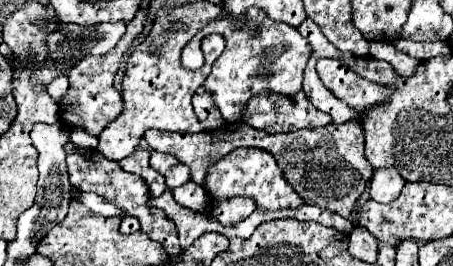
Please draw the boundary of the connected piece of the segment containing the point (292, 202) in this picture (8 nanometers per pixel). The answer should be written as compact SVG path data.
M235 149L227 157L223 157L217 165L209 167L209 177L205 179L205 191L211 199L227 199L235 195L249 195L257 201L259 209L285 209L285 207L299 207L303 205L297 193L287 185L285 179L281 179L281 169L273 161L269 153L263 149Z

